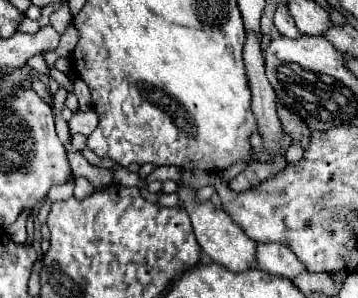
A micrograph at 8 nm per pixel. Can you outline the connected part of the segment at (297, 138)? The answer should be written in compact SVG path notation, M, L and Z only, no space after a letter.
M277 100L277 112L279 112L279 120L283 124L283 130L293 136L293 142L307 148L309 140L311 140L311 130L307 128L307 124L295 112L291 112L287 106L283 106L279 100Z

